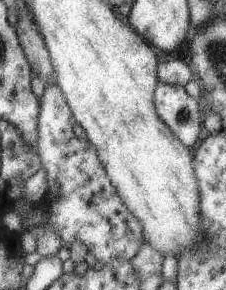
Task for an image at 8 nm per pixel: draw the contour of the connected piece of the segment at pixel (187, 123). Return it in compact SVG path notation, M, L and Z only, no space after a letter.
M159 81L153 102L158 117L184 146L193 148L200 143L206 133L199 99L188 96L184 86Z

